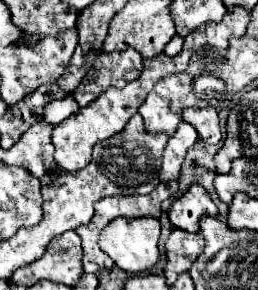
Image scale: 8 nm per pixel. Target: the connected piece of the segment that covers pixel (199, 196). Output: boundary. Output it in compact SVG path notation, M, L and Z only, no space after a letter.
M199 185L189 187L189 191L169 207L171 225L183 231L189 231L189 233L199 231L199 219L203 215L215 217L217 205L209 197L209 193Z

